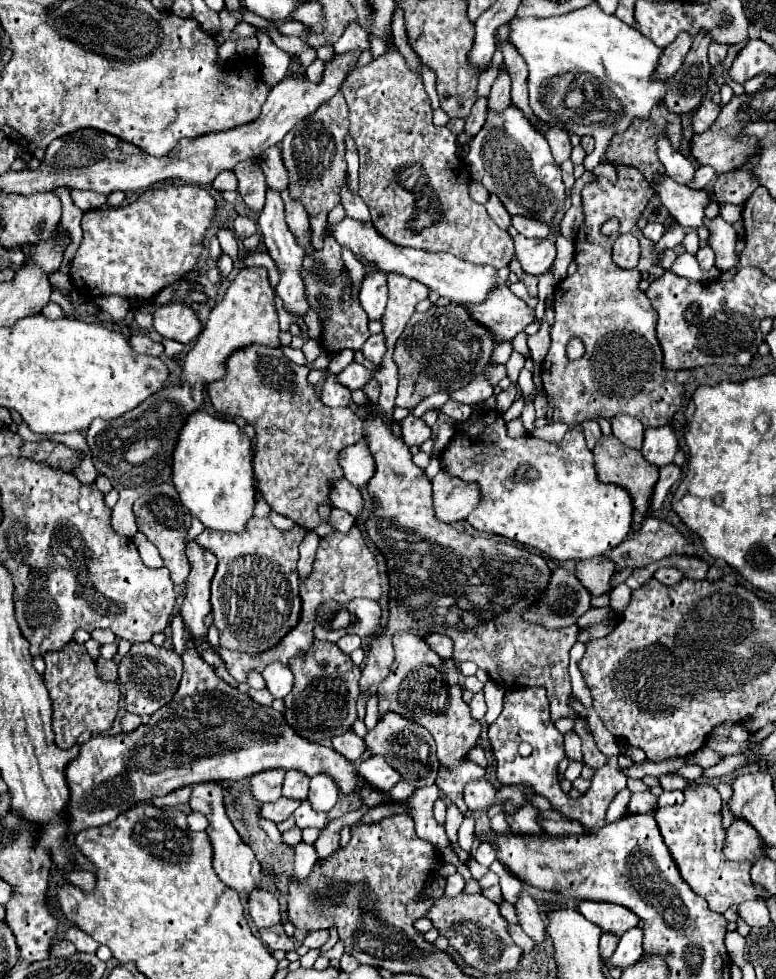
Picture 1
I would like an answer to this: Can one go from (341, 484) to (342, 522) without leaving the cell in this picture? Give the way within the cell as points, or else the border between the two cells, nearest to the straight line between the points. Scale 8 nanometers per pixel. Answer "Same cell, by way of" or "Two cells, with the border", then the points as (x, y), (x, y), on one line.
Two cells, with the border (332, 507), (348, 511), (348, 513), (352, 514), (355, 518)

